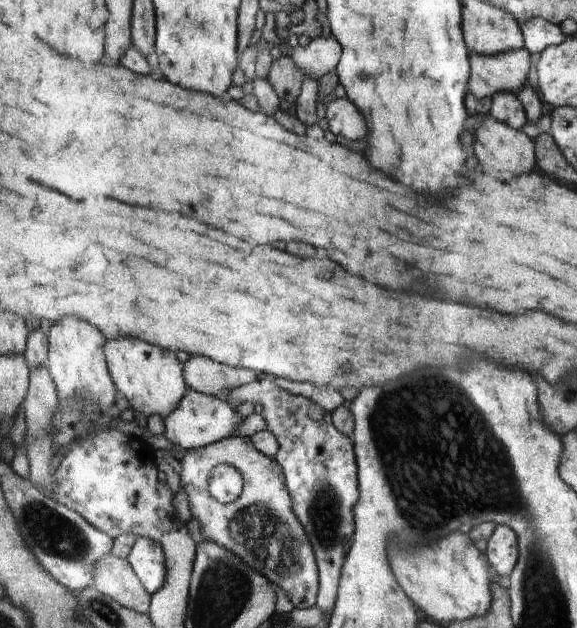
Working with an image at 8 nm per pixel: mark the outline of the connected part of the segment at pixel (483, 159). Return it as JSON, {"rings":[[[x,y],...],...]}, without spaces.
{"rings":[[[478,114],[479,119],[476,121],[472,116],[472,124],[475,127],[474,154],[478,156],[478,162],[484,170],[494,170],[494,172],[512,172],[516,174],[524,174],[530,172],[534,168],[534,142],[526,136],[522,130],[508,126],[508,124],[500,122],[490,114]]]}

